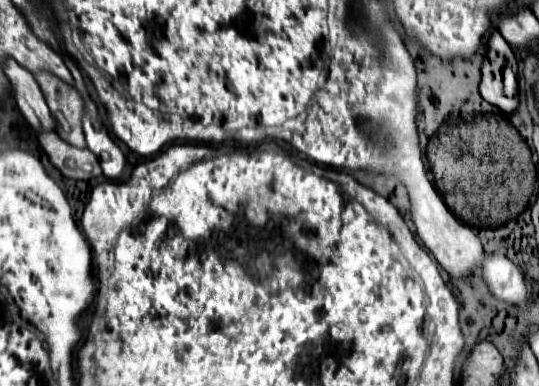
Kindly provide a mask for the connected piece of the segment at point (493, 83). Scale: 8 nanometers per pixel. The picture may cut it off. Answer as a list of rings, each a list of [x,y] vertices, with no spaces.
[[[488,52],[484,56],[484,62],[482,62],[482,80],[480,80],[480,96],[498,106],[502,112],[510,114],[516,110],[518,106],[518,98],[508,98],[502,90],[502,66],[504,66],[504,60],[506,56],[504,54],[498,54],[498,52]]]

